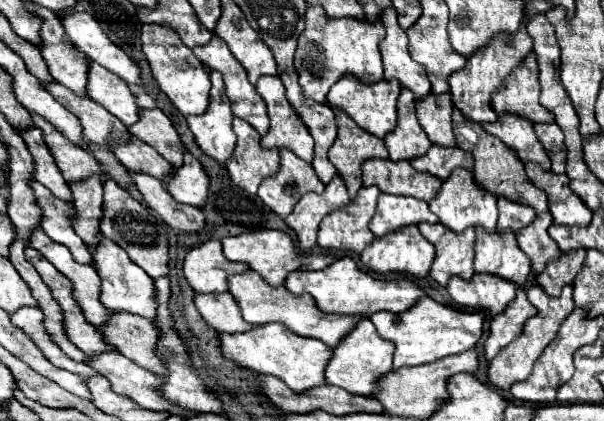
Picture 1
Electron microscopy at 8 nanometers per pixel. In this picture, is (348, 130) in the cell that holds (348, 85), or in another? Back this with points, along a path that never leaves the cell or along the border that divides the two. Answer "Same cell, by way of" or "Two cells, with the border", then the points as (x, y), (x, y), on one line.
Two cells, with the border (332, 107), (340, 108), (353, 118), (363, 130), (367, 130), (367, 132), (374, 134), (377, 138), (383, 139)

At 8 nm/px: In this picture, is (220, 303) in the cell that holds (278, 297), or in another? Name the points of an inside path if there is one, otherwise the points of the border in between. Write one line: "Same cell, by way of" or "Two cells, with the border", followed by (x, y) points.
Two cells, with the border (229, 292), (235, 297), (235, 300), (239, 303), (239, 308), (241, 309), (243, 318), (247, 322), (250, 322), (251, 324), (258, 325)

